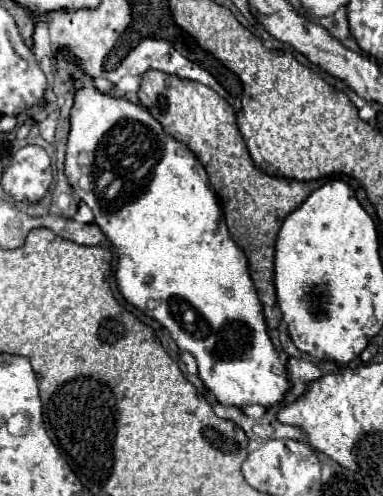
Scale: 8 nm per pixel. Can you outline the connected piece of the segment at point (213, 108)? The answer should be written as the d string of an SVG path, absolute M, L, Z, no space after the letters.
M145 72L139 86L139 104L151 112L167 134L175 140L187 144L187 148L205 166L211 186L223 206L229 234L233 242L243 248L249 260L249 274L263 304L263 314L269 330L275 330L281 322L281 310L277 306L275 284L273 284L273 254L277 232L289 212L293 212L313 190L321 186L319 180L299 182L279 176L267 176L253 166L247 146L235 122L235 112L231 104L217 92L211 92L205 84L195 84L193 80L179 80L177 76L167 76L165 72Z

